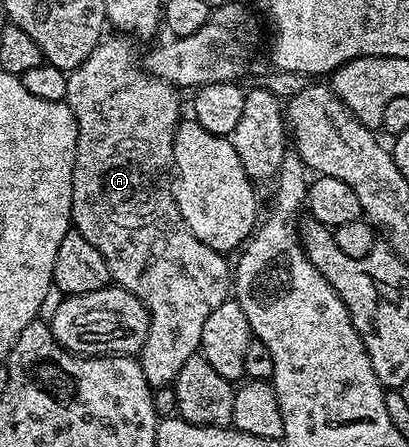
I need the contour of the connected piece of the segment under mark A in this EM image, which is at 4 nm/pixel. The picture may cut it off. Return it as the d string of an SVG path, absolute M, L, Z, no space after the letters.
M119 35L104 36L99 45L85 59L85 63L81 63L81 67L72 69L67 73L65 103L71 108L79 128L79 145L75 150L75 170L73 171L71 223L74 232L79 233L85 239L89 239L89 243L93 243L93 247L97 247L97 251L101 253L111 272L111 281L118 288L127 289L133 295L137 295L137 299L141 299L141 303L147 309L148 315L151 316L151 322L147 328L147 338L143 341L143 348L138 350L137 360L145 373L145 379L152 387L165 387L174 382L177 371L181 371L185 359L196 356L200 352L199 340L201 339L201 331L203 329L199 326L199 321L209 319L212 311L217 307L221 307L223 301L228 300L229 294L232 292L233 269L229 263L227 266L228 258L224 254L219 253L213 247L205 247L205 243L201 243L201 239L197 239L187 230L187 225L183 221L183 217L180 215L179 208L175 202L175 194L170 177L173 169L171 138L174 136L175 127L181 119L181 114L179 114L179 97L177 95L179 93L174 84L167 84L161 78L151 77L142 68L137 67L137 55L135 59L134 51L122 40L126 41Z

